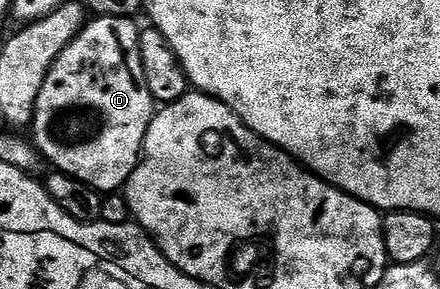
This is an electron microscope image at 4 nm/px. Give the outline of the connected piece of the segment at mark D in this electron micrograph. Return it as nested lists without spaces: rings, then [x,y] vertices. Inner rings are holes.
[[[95,16],[90,22],[83,25],[82,30],[75,35],[73,40],[69,42],[67,46],[65,46],[63,53],[60,54],[59,57],[53,62],[53,66],[49,70],[49,74],[45,78],[45,84],[41,86],[41,94],[37,94],[37,102],[35,103],[35,116],[31,119],[31,123],[29,125],[30,135],[33,137],[33,143],[42,159],[44,161],[47,160],[51,163],[50,167],[57,172],[64,172],[65,174],[69,174],[73,178],[77,178],[81,182],[85,182],[91,188],[97,189],[100,194],[115,194],[120,191],[126,185],[127,179],[133,174],[133,170],[139,165],[139,158],[143,155],[143,143],[145,142],[145,134],[149,130],[149,126],[151,125],[151,119],[155,117],[155,113],[157,111],[157,105],[155,99],[153,98],[153,94],[149,94],[149,86],[145,82],[145,70],[141,70],[141,46],[139,45],[139,33],[141,31],[140,25],[135,25],[136,21],[129,16]]]

